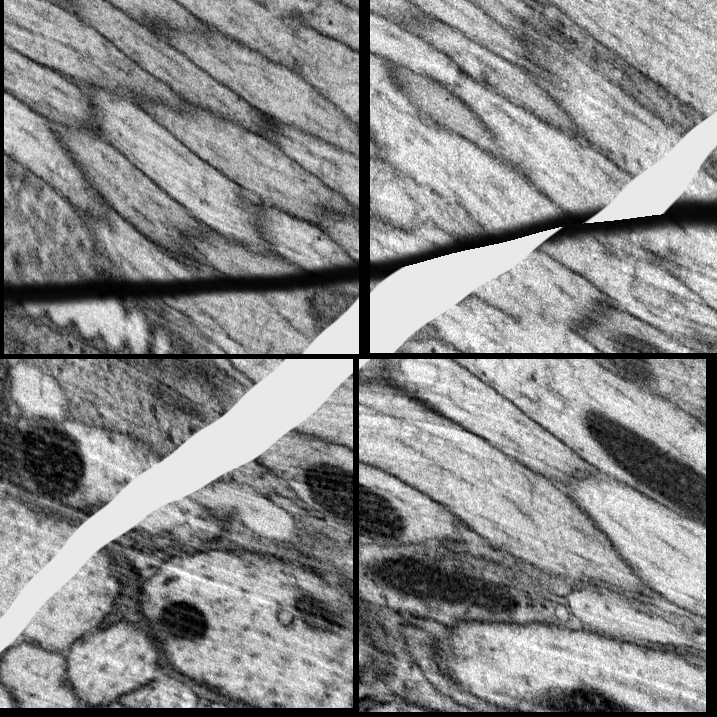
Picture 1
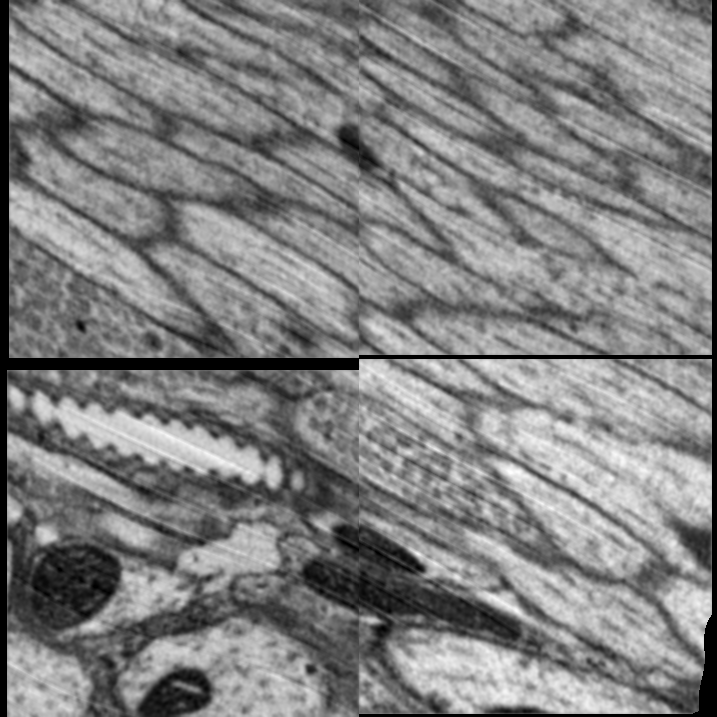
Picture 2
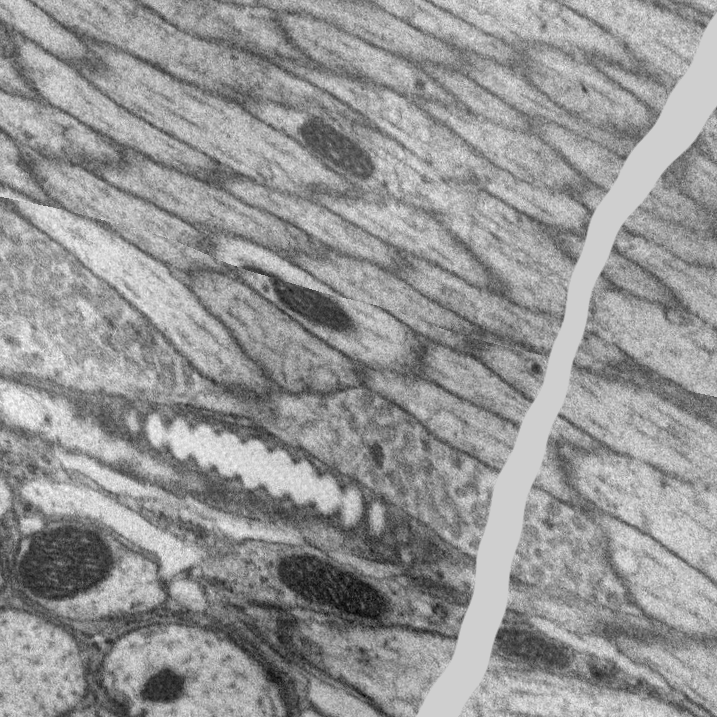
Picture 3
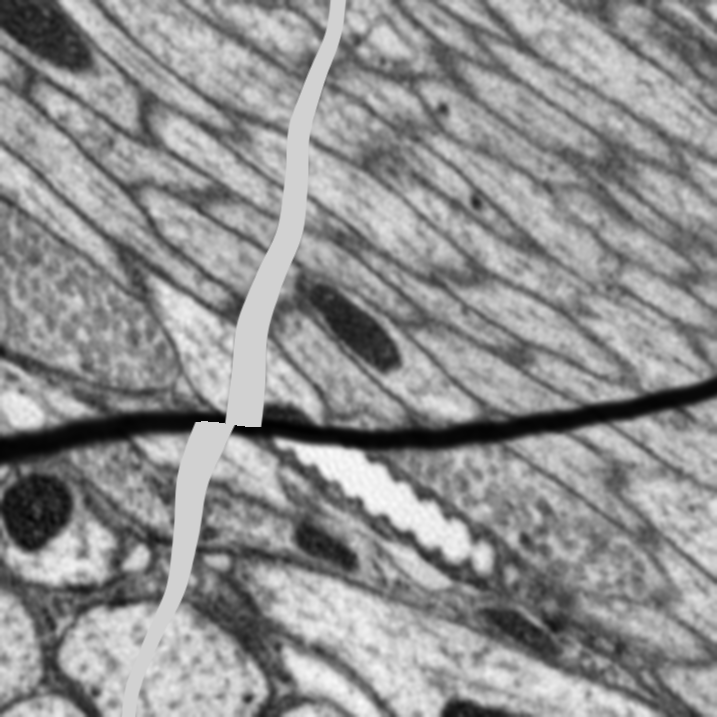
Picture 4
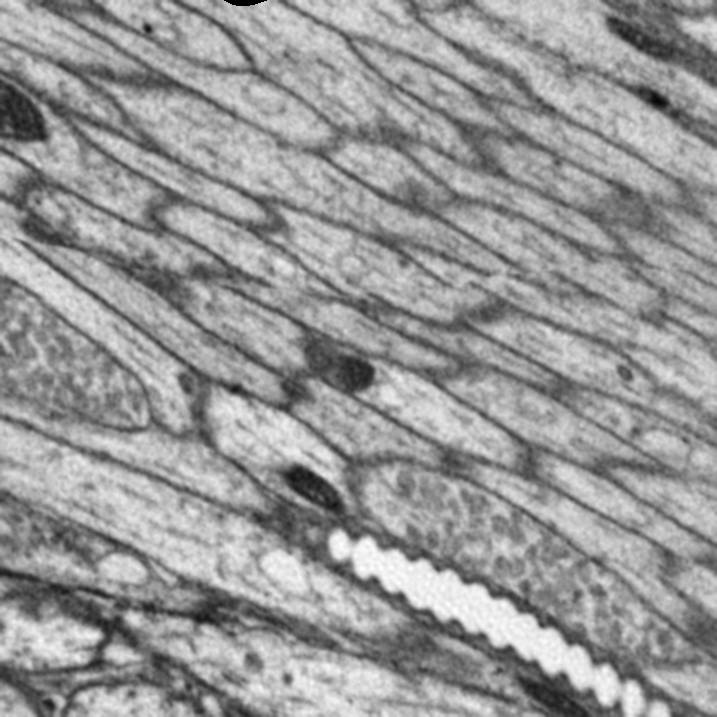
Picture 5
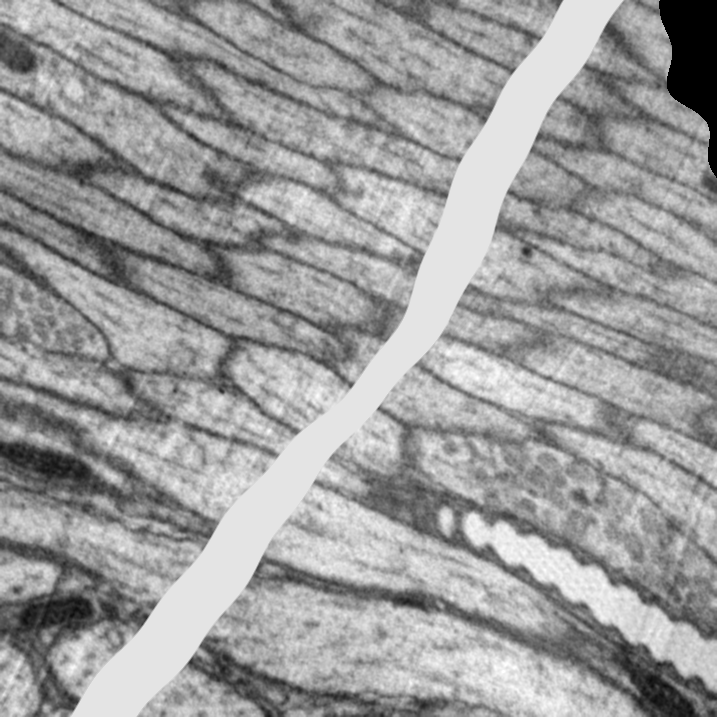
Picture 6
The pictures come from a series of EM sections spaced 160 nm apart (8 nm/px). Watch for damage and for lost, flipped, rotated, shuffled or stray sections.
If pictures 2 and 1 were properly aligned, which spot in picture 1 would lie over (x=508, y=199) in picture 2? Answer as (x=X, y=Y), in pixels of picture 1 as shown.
(x=511, y=146)

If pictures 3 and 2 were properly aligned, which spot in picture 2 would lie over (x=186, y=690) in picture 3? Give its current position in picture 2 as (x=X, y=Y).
(x=196, y=701)

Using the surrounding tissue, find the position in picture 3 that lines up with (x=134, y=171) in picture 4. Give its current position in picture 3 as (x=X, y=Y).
(x=95, y=174)

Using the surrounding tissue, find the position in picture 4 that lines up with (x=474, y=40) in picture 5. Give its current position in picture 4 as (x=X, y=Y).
(x=560, y=33)

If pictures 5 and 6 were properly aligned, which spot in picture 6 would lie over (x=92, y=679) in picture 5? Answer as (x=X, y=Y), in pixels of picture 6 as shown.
(x=89, y=606)

